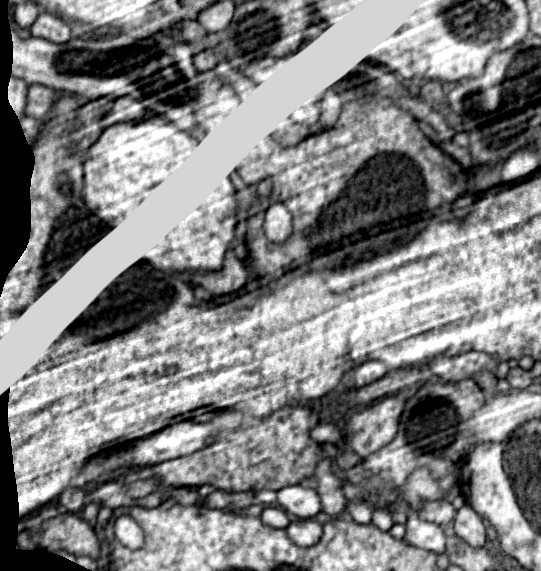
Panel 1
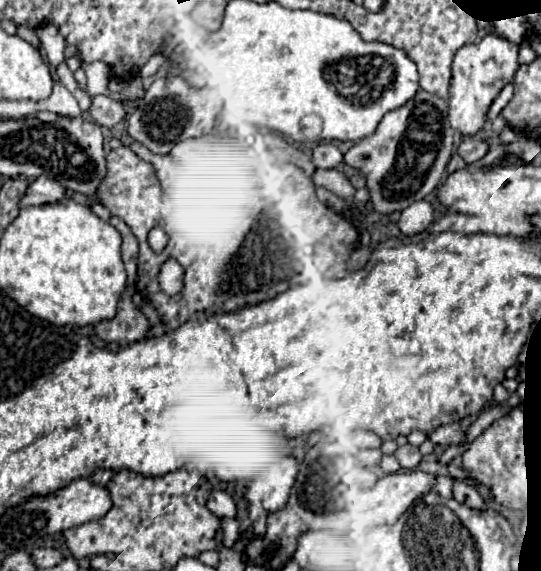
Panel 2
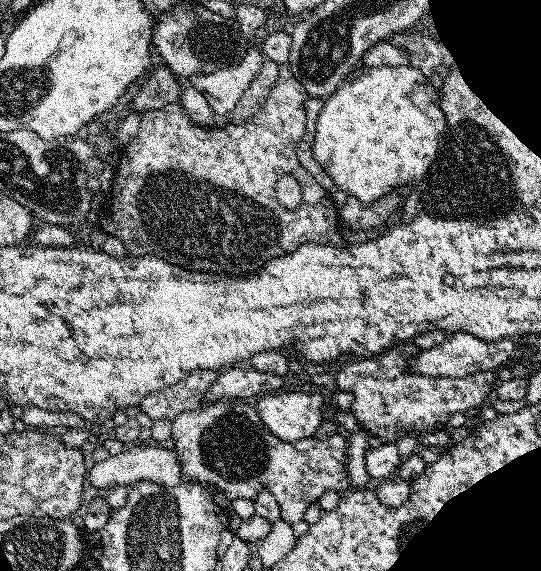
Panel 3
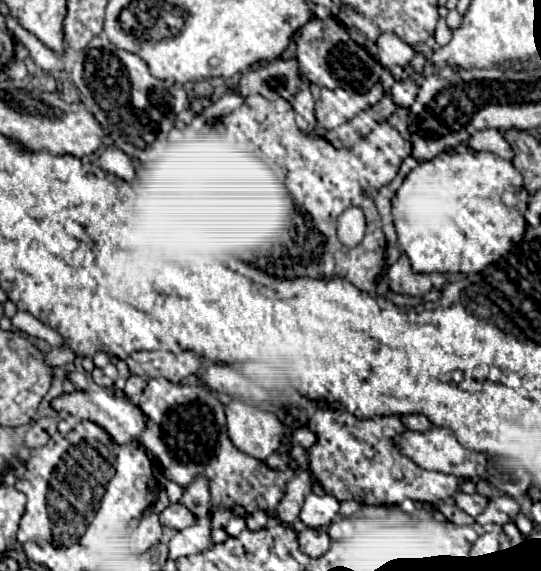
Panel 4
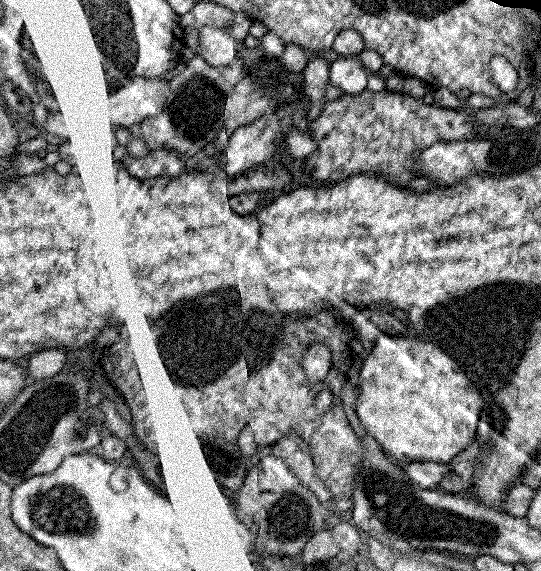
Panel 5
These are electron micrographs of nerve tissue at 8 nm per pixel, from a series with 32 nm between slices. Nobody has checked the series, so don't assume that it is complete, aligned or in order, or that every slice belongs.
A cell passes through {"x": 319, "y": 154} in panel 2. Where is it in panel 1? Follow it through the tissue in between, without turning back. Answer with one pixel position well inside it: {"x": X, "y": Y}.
{"x": 431, "y": 91}

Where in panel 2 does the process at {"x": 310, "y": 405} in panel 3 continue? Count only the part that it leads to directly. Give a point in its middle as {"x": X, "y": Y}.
{"x": 269, "y": 491}

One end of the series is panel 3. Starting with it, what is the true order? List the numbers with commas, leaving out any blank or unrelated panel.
3, 4, 1, 5, 2

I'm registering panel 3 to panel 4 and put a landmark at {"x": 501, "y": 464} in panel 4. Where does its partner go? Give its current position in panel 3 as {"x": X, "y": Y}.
{"x": 527, "y": 341}

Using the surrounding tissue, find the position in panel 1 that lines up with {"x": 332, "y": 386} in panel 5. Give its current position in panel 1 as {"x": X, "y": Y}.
{"x": 258, "y": 203}

